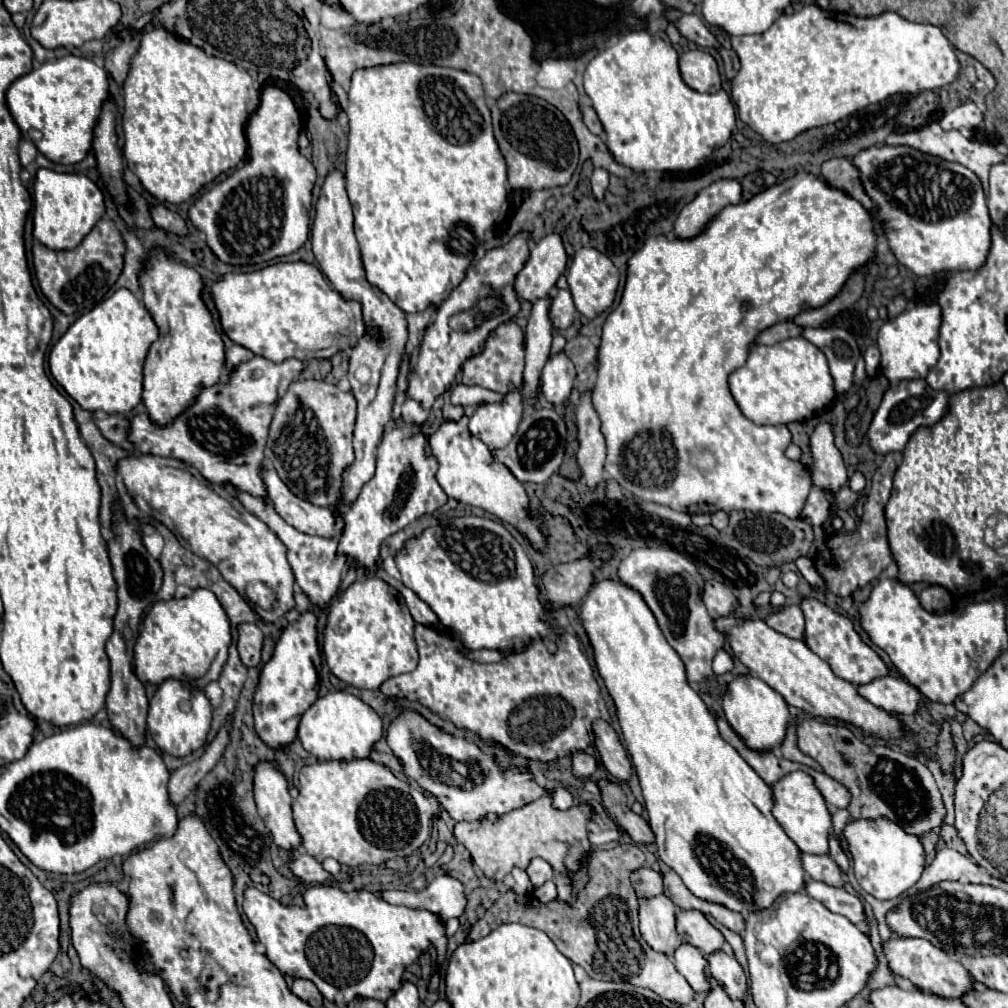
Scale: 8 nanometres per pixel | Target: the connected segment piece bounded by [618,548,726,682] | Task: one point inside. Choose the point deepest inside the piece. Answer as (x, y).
(668, 582)

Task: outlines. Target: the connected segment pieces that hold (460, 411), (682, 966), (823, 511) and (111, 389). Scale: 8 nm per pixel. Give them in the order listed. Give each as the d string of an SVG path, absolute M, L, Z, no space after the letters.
M448 393L444 394L444 405L442 408L443 418L446 421L459 421L464 415L464 409L462 406L453 405L448 395Z
M682 944L676 952L674 952L674 964L676 970L688 980L688 984L702 994L708 994L710 982L708 982L708 960L704 958L704 954L690 946L690 944Z
M812 488L800 518L810 526L822 526L830 518L830 506L832 506L832 492L826 488Z
M120 288L88 314L80 316L54 344L48 356L50 372L84 410L128 414L142 400L142 368L146 352L156 338L158 328L146 306L130 290Z

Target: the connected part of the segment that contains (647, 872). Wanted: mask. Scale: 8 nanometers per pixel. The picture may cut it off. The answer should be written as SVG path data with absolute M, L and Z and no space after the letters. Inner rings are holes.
M640 868L640 870L632 872L630 880L634 884L634 890L636 890L638 898L652 898L652 896L664 894L662 874L654 872L652 868Z

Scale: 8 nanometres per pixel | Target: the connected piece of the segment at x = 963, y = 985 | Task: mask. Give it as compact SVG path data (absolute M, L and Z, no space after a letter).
M892 936L888 942L884 942L884 954L888 958L890 970L900 976L910 980L920 992L932 992L934 996L944 996L944 998L960 998L964 992L972 992L976 988L976 980L972 974L960 964L948 958L948 954L936 946L932 946L928 940L922 938L896 938Z

